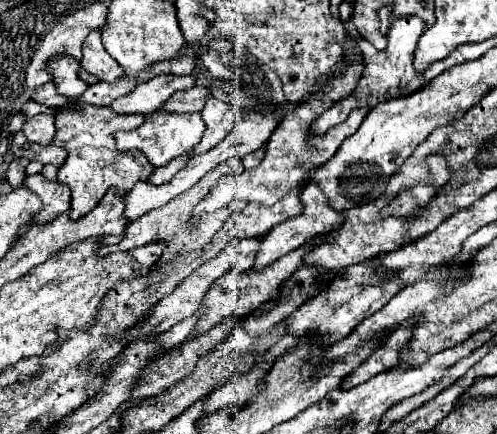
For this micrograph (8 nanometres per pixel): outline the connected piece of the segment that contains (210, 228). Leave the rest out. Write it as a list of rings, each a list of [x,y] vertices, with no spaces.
[[[208,173],[202,181],[198,181],[194,187],[190,187],[188,191],[180,193],[178,197],[174,197],[170,203],[166,203],[166,205],[162,205],[162,207],[154,209],[154,211],[148,211],[140,219],[132,221],[128,225],[128,229],[126,229],[126,237],[118,245],[102,245],[98,249],[100,255],[110,255],[114,251],[130,251],[130,249],[142,247],[142,245],[146,245],[150,241],[166,241],[168,247],[166,247],[162,259],[158,261],[158,263],[164,263],[164,261],[170,261],[172,255],[182,255],[182,253],[188,253],[188,251],[194,251],[194,249],[202,249],[210,241],[210,237],[224,225],[224,221],[230,217],[230,207],[222,207],[222,209],[218,209],[214,213],[204,213],[198,223],[190,221],[192,209],[210,193],[212,179],[214,179],[214,175]]]

